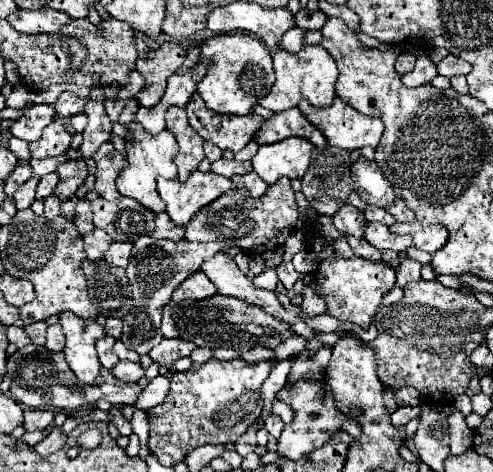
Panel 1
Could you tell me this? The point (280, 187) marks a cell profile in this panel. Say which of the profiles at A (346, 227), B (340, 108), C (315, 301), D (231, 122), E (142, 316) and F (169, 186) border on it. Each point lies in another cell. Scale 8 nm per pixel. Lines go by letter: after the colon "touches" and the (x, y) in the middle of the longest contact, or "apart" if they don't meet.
A: apart
B: apart
C: apart
D: apart
E: touches (216, 240)
F: touches (210, 203)

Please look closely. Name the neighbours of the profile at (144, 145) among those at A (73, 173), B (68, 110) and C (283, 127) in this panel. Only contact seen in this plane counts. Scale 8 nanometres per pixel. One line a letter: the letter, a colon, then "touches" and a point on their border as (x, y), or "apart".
A: apart
B: apart
C: apart

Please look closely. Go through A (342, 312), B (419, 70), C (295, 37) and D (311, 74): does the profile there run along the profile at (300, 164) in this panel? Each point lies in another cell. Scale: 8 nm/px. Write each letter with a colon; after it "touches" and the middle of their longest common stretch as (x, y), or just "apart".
A: apart
B: apart
C: apart
D: apart

